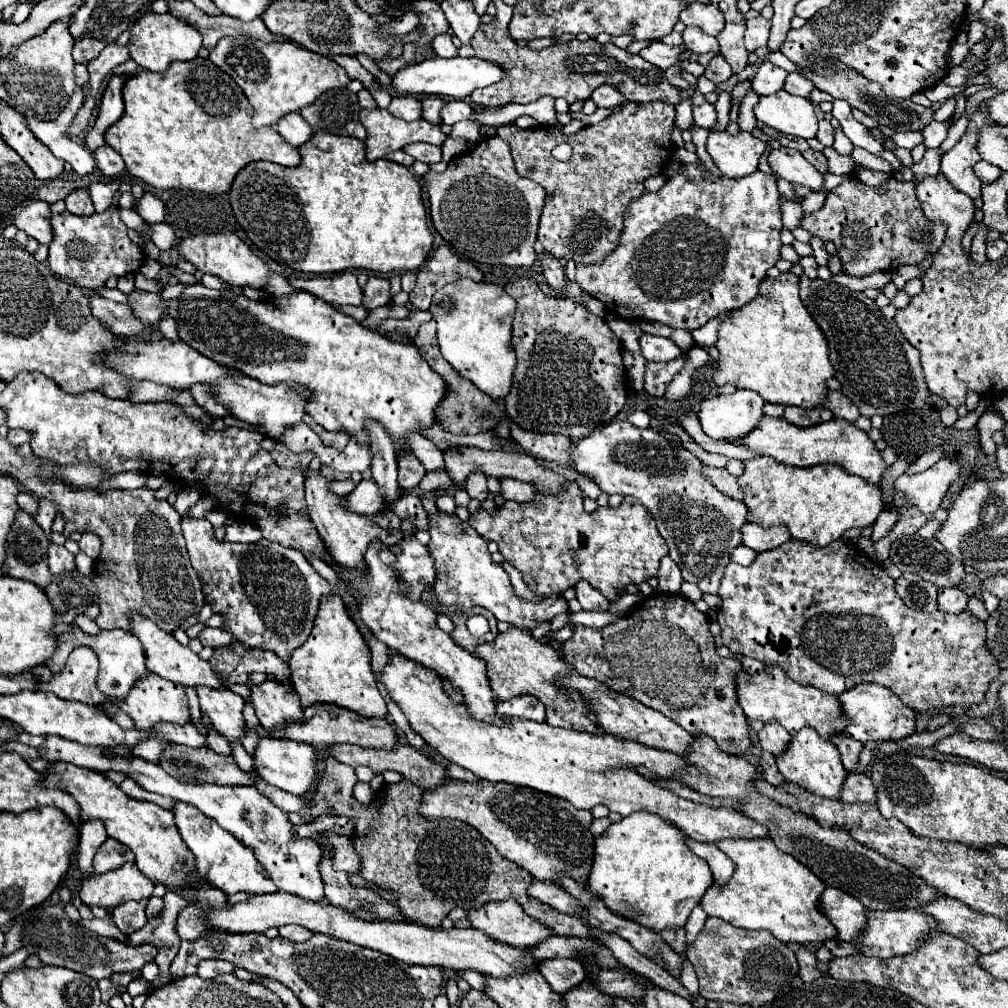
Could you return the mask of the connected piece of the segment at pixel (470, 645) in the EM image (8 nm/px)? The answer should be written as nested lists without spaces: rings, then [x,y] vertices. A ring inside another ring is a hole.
[[[472,608],[472,610],[460,612],[460,614],[450,614],[450,612],[444,612],[444,614],[448,614],[448,616],[454,620],[454,624],[456,624],[454,632],[450,634],[452,640],[456,640],[456,644],[462,646],[462,648],[468,650],[468,652],[474,652],[478,644],[484,644],[484,642],[494,640],[494,636],[498,634],[498,630],[496,630],[496,618],[494,618],[492,612],[488,612],[486,608]],[[472,614],[480,614],[480,616],[484,616],[484,618],[490,622],[490,630],[488,630],[484,636],[480,636],[480,638],[478,638],[478,636],[472,636],[472,634],[466,630],[466,620],[468,620],[468,616],[472,616]]]

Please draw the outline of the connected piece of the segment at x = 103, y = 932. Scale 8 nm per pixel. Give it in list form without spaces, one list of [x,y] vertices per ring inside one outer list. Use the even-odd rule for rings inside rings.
[[[108,908],[108,918],[94,918],[94,920],[80,920],[80,924],[100,936],[108,936],[108,938],[114,938],[118,942],[126,942],[128,938],[124,934],[118,932],[116,924],[114,924],[114,918],[112,918],[112,908]]]

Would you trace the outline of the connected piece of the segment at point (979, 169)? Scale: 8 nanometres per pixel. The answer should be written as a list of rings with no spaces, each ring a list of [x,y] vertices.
[[[980,160],[980,162],[974,164],[974,174],[976,174],[982,182],[994,182],[994,180],[1002,174],[1002,170],[996,168],[996,166],[992,166],[992,164],[988,164],[986,160]]]

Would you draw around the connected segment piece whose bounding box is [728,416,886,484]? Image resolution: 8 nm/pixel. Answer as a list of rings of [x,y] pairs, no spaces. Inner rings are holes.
[[[762,416],[756,428],[752,428],[752,432],[728,442],[750,448],[760,456],[770,456],[776,462],[788,466],[816,466],[824,462],[832,462],[832,464],[836,462],[846,472],[860,476],[872,484],[880,484],[882,474],[886,470],[886,464],[882,462],[882,454],[874,448],[874,442],[868,438],[868,434],[840,418],[834,418],[828,424],[818,424],[816,428],[796,428],[784,418]]]

